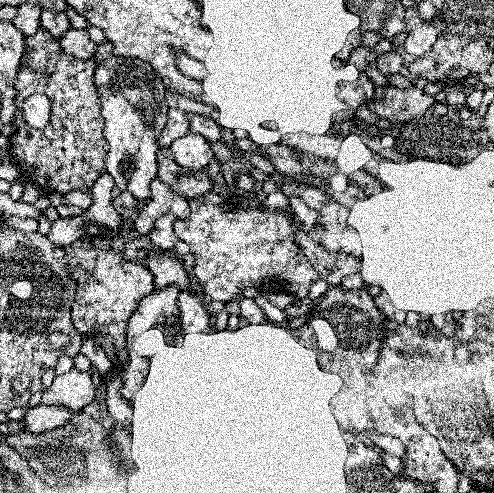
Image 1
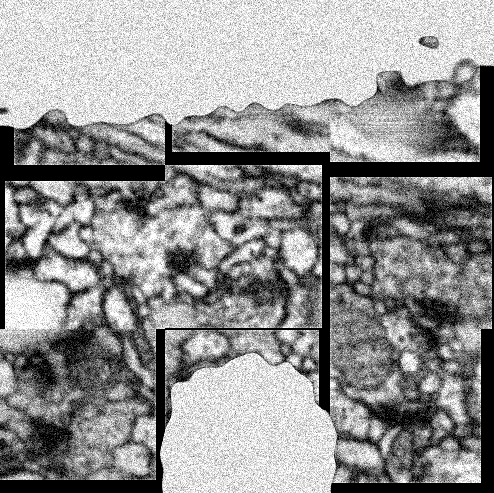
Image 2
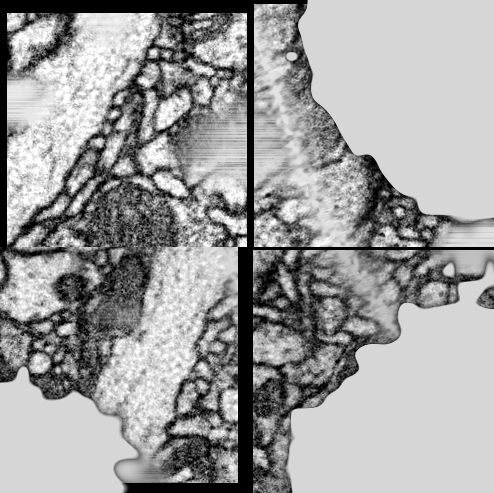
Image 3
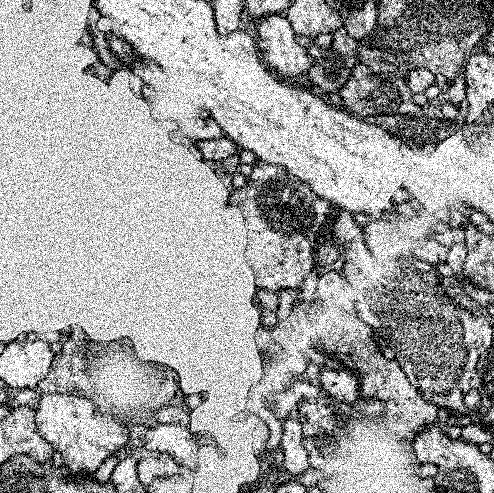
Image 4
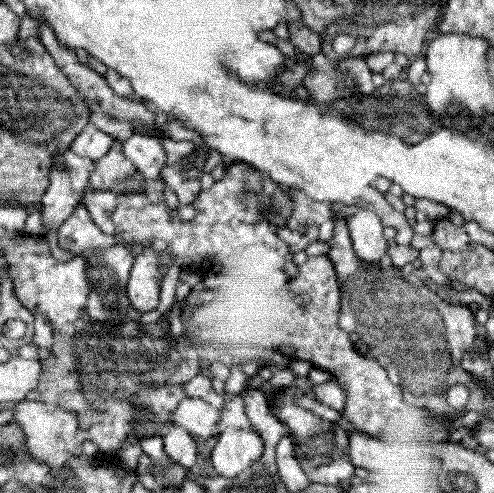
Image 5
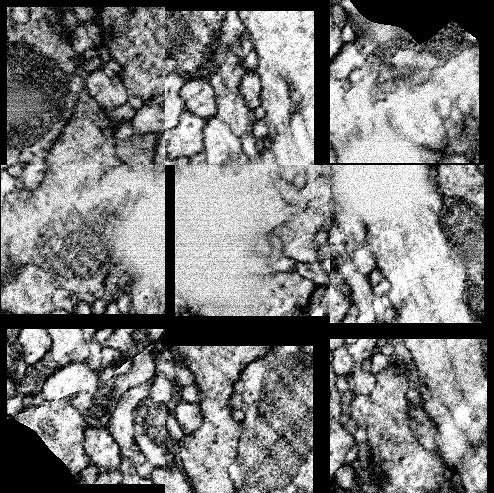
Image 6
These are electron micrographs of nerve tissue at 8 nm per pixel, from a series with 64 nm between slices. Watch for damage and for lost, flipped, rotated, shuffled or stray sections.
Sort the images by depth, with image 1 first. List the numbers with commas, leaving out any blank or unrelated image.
1, 2, 6, 5, 4, 3

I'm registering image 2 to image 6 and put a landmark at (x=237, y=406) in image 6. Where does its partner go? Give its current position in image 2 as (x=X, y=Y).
(x=301, y=361)

